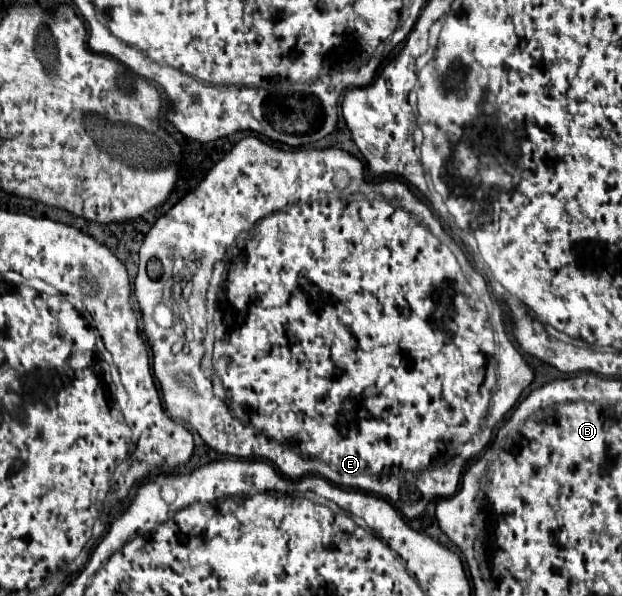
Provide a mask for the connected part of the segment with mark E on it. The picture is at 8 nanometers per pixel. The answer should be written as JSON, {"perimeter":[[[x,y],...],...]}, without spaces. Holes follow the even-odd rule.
{"perimeter":[[[244,137],[244,139],[242,139],[242,141],[238,141],[238,143],[236,143],[236,145],[234,145],[234,147],[232,147],[232,149],[230,149],[230,151],[228,151],[228,153],[226,153],[226,155],[224,155],[224,157],[222,157],[222,159],[220,159],[220,161],[218,161],[218,163],[216,163],[216,165],[214,165],[214,167],[212,167],[212,171],[210,171],[210,173],[208,173],[208,175],[206,175],[206,177],[204,177],[204,179],[202,179],[202,181],[200,181],[200,185],[198,185],[198,187],[196,187],[196,189],[192,189],[192,191],[190,191],[190,193],[188,193],[188,195],[186,195],[186,197],[184,197],[184,199],[182,199],[182,201],[178,201],[178,203],[176,203],[176,205],[174,205],[174,207],[172,207],[172,209],[170,209],[170,211],[166,211],[166,213],[164,213],[164,215],[162,215],[162,217],[160,217],[160,219],[158,219],[158,221],[156,221],[156,223],[154,223],[154,225],[152,225],[152,227],[150,227],[150,231],[148,231],[148,233],[146,233],[146,237],[144,237],[144,243],[142,243],[142,247],[140,247],[140,251],[138,251],[138,253],[140,253],[140,269],[138,269],[138,277],[136,277],[136,281],[134,281],[134,285],[136,285],[136,291],[134,291],[134,295],[136,295],[136,301],[138,301],[138,305],[140,305],[140,309],[142,309],[142,313],[144,313],[144,337],[146,337],[146,339],[148,339],[148,341],[150,341],[150,347],[152,347],[152,353],[154,353],[154,377],[156,377],[156,381],[158,381],[158,383],[160,383],[160,391],[162,391],[162,401],[164,401],[164,405],[166,405],[166,411],[168,411],[168,415],[170,415],[170,417],[172,417],[172,419],[176,419],[176,421],[182,421],[182,423],[190,423],[190,425],[192,425],[192,427],[194,427],[194,429],[196,429],[196,431],[198,431],[198,433],[200,433],[200,437],[202,437],[202,439],[204,439],[204,441],[206,441],[206,445],[210,445],[210,447],[212,447],[212,449],[214,449],[214,451],[218,451],[218,453],[228,453],[228,455],[234,455],[234,457],[248,457],[248,459],[254,459],[254,457],[260,457],[260,459],[268,459],[268,461],[272,461],[272,463],[274,463],[274,465],[276,465],[276,467],[278,467],[278,469],[280,469],[280,473],[282,473],[282,475],[286,475],[286,477],[288,477],[288,479],[300,479],[300,477],[304,477],[304,475],[320,475],[320,477],[324,477],[324,479],[328,479],[328,481],[332,481],[332,483],[336,483],[336,485],[342,485],[342,487],[354,487],[354,489],[360,489],[360,491],[368,491],[368,493],[376,493],[376,495],[380,495],[380,497],[384,497],[384,499],[388,499],[388,501],[390,501],[390,503],[392,503],[392,505],[394,505],[394,507],[396,507],[396,509],[398,509],[398,511],[400,511],[400,513],[402,513],[402,515],[404,515],[404,517],[406,517],[406,519],[414,519],[414,517],[418,517],[418,515],[420,515],[420,513],[422,513],[422,511],[424,511],[424,509],[426,509],[426,505],[428,505],[428,503],[430,503],[430,501],[432,501],[432,499],[438,499],[438,497],[450,497],[450,495],[454,495],[454,493],[456,493],[456,489],[458,489],[458,483],[460,483],[460,477],[462,477],[462,471],[464,471],[464,465],[466,465],[466,463],[468,463],[468,461],[470,461],[470,459],[472,459],[472,457],[476,457],[476,455],[480,455],[480,451],[484,451],[484,447],[486,447],[486,445],[488,445],[488,443],[490,443],[490,439],[492,439],[492,431],[494,431],[494,425],[498,425],[498,423],[500,423],[500,421],[502,421],[502,417],[504,417],[504,415],[506,415],[506,411],[508,411],[508,409],[512,409],[512,405],[514,405],[514,403],[516,403],[516,401],[518,401],[518,399],[520,399],[520,393],[522,393],[522,391],[524,391],[524,389],[526,389],[526,387],[528,387],[528,385],[530,385],[530,383],[532,383],[532,379],[534,379],[534,371],[532,371],[532,367],[530,367],[530,365],[528,365],[528,363],[526,363],[526,361],[524,361],[524,357],[522,357],[522,355],[520,355],[520,351],[518,351],[518,349],[516,349],[516,345],[514,345],[514,343],[512,343],[512,341],[510,341],[510,335],[508,335],[508,333],[506,333],[506,319],[504,319],[504,309],[502,309],[502,305],[500,305],[500,303],[498,303],[498,301],[496,301],[496,299],[492,299],[492,297],[490,297],[490,293],[488,293],[488,285],[486,285],[486,281],[484,281],[484,277],[482,277],[482,275],[480,275],[480,273],[478,273],[478,271],[476,271],[476,269],[474,269],[474,267],[472,267],[472,265],[470,265],[470,263],[468,263],[468,259],[466,259],[466,257],[464,257],[464,253],[462,253],[462,251],[460,251],[460,247],[458,247],[458,245],[456,245],[456,243],[454,243],[454,241],[452,241],[452,237],[450,237],[450,235],[448,235],[448,233],[446,233],[446,231],[444,231],[444,229],[442,229],[442,225],[440,225],[440,221],[438,221],[438,218],[437,218],[437,217],[436,217],[436,215],[435,215],[435,214],[434,214],[434,213],[433,213],[433,212],[432,212],[432,211],[430,211],[430,210],[431,210],[431,208],[430,208],[430,206],[428,206],[428,204],[427,204],[427,203],[426,203],[426,202],[425,202],[425,201],[424,201],[424,200],[423,200],[423,199],[421,199],[421,198],[419,198],[419,197],[418,197],[418,196],[416,196],[416,195],[415,195],[415,194],[414,194],[414,192],[413,192],[413,191],[410,191],[410,187],[409,187],[409,185],[408,185],[408,184],[407,184],[407,183],[405,183],[405,182],[404,182],[404,181],[402,181],[402,180],[401,180],[401,179],[396,179],[396,178],[395,178],[395,179],[393,179],[393,180],[392,180],[392,179],[389,179],[389,178],[386,178],[386,179],[383,179],[383,180],[385,180],[385,181],[380,181],[380,180],[372,180],[372,181],[368,181],[368,183],[366,183],[366,173],[364,173],[364,165],[362,165],[362,163],[360,163],[360,159],[356,159],[356,157],[352,157],[352,155],[350,155],[350,153],[346,153],[346,151],[342,151],[342,149],[324,149],[324,151],[310,151],[310,149],[298,149],[298,151],[282,151],[282,149],[278,149],[278,147],[274,147],[274,145],[270,145],[270,143],[266,143],[266,141],[262,141],[262,139],[258,139],[258,137]],[[150,259],[160,259],[160,263],[162,263],[162,267],[164,267],[164,275],[162,275],[162,277],[160,277],[160,279],[150,279],[150,277],[148,277],[148,273],[146,273],[146,265],[148,265],[148,261],[150,261]],[[176,259],[182,259],[182,261],[186,261],[186,267],[204,267],[204,275],[212,275],[212,278],[211,278],[211,284],[210,284],[210,277],[202,277],[202,269],[198,269],[198,277],[194,277],[194,269],[186,269],[186,273],[182,273],[182,277],[174,277],[174,285],[170,285],[170,289],[166,289],[166,281],[168,281],[168,279],[172,279],[172,275],[174,275],[174,263],[176,263]],[[227,270],[228,270],[228,291],[226,291],[226,293],[224,293],[224,307],[222,307],[222,309],[218,309],[218,315],[216,315],[216,317],[214,317],[214,316],[213,316],[213,315],[214,315],[214,312],[215,312],[215,310],[216,310],[216,309],[217,309],[217,300],[216,300],[216,299],[217,299],[217,297],[218,297],[218,294],[219,294],[219,292],[220,292],[220,289],[221,289],[221,286],[222,286],[222,283],[223,283],[223,281],[224,281],[224,277],[225,277],[225,274],[226,274],[226,272],[227,272]],[[486,307],[488,307],[488,311],[490,311],[490,313],[494,313],[494,329],[492,329],[492,323],[490,323],[490,313],[488,313],[488,311],[486,311]],[[213,317],[214,317],[214,323],[216,323],[216,345],[214,345],[214,375],[210,375],[210,373],[204,373],[204,371],[202,371],[202,365],[200,365],[200,361],[202,361],[202,357],[204,357],[204,345],[202,345],[202,339],[204,339],[204,335],[207,335],[207,332],[208,332],[208,331],[210,331],[210,330],[212,330],[212,328],[213,328],[213,327],[214,327],[214,324],[213,324]],[[490,357],[492,357],[492,359],[494,359],[494,361],[496,361],[496,365],[494,365],[494,367],[496,367],[496,371],[494,371],[494,379],[490,379],[490,377],[488,377],[488,375],[486,375],[486,365],[488,365],[488,361],[490,361]]]}

